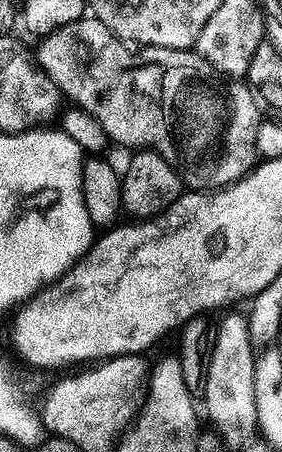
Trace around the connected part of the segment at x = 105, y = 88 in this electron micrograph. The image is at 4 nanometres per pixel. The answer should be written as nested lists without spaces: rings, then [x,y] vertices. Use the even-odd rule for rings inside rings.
[[[84,17],[78,19],[76,23],[65,25],[53,33],[42,36],[38,40],[39,59],[37,57],[37,66],[49,78],[52,79],[53,85],[58,89],[60,96],[64,100],[70,101],[74,106],[81,108],[85,113],[89,113],[105,129],[108,140],[112,144],[119,143],[123,139],[123,123],[159,123],[160,131],[156,135],[147,135],[143,139],[142,146],[148,151],[155,151],[179,174],[180,181],[183,182],[184,188],[193,191],[217,191],[221,187],[228,187],[231,183],[236,183],[243,175],[247,174],[252,167],[256,166],[257,156],[255,153],[255,134],[261,122],[260,106],[257,104],[254,91],[250,86],[235,87],[226,95],[223,91],[215,88],[216,72],[212,71],[210,65],[194,49],[178,51],[177,49],[165,49],[164,47],[145,47],[142,50],[136,49],[132,44],[125,43],[118,39],[100,19],[94,17]]]

